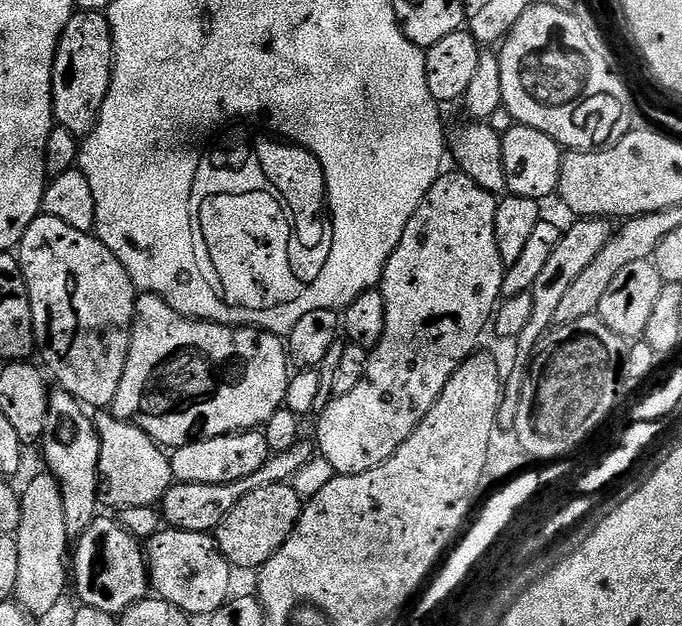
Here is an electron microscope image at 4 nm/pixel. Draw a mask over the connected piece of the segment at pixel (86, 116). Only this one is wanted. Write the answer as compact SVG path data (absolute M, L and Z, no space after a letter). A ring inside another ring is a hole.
M77 10L62 30L52 71L52 115L59 127L83 138L94 130L112 81L112 31L104 12Z

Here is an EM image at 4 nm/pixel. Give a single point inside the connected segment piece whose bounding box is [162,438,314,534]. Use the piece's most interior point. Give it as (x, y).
(196, 507)

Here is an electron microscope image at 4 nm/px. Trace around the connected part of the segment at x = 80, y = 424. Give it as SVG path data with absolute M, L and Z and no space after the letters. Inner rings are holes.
M56 390L49 395L46 426L42 437L44 460L52 471L60 489L60 511L66 518L69 541L79 540L80 535L94 522L101 507L99 474L99 434L93 424L89 409L71 394Z

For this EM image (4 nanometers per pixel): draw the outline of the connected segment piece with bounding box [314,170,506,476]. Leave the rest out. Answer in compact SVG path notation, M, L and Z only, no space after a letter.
M459 170L451 171L445 171L434 182L434 186L430 186L426 198L422 198L422 206L418 206L418 210L414 210L414 218L410 218L410 222L406 222L406 230L402 230L402 242L398 242L394 254L390 254L390 258L386 262L384 276L378 285L386 304L386 328L382 330L382 338L376 343L375 348L368 353L366 379L358 382L358 386L354 386L354 390L350 390L350 394L333 396L332 401L326 406L326 410L318 413L320 421L316 424L314 444L319 455L330 462L332 471L337 476L353 476L362 474L366 470L374 470L374 466L386 462L386 458L393 456L398 450L398 446L402 446L402 442L406 442L406 438L410 438L410 434L414 434L414 430L420 425L422 418L426 418L426 414L432 409L434 402L438 402L442 390L446 390L446 382L450 382L454 370L458 370L460 363L477 351L476 343L479 342L484 327L487 324L489 327L502 299L500 291L506 269L502 262L502 254L498 254L498 242L494 238L497 197L491 192L482 190L482 186L478 186L478 182L474 182L474 178L470 178L466 173Z

